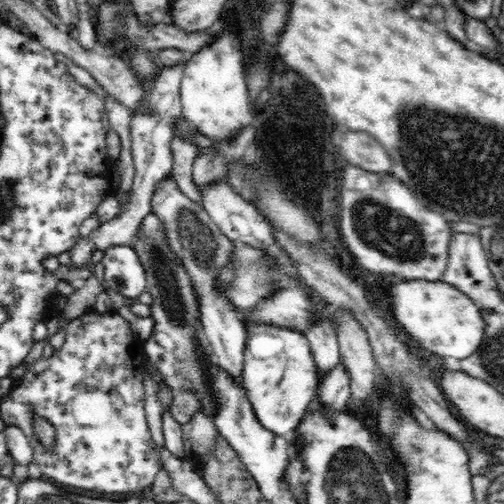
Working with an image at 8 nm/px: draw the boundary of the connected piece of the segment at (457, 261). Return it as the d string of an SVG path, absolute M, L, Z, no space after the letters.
M453 232L448 244L448 268L443 276L443 282L455 286L458 290L467 294L480 309L495 311L502 304L502 292L497 288L496 280L492 276L485 250L480 244L478 236L464 234L464 232Z

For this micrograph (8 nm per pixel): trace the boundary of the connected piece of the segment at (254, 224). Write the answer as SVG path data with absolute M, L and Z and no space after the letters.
M225 181L208 184L204 188L198 188L202 196L202 206L208 218L217 226L223 236L226 236L231 242L234 239L242 239L243 243L254 244L256 248L267 250L269 245L276 241L274 231L258 209L236 194Z

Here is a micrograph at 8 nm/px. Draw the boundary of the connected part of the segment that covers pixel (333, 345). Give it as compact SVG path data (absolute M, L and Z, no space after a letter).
M323 321L302 331L307 335L317 368L321 373L330 373L341 362L339 343L335 330Z

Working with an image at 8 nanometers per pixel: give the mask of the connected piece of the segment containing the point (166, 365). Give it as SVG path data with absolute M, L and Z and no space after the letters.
M155 212L142 220L142 228L133 249L146 270L147 291L152 296L150 316L156 322L150 338L143 342L148 359L155 364L169 389L169 416L181 425L192 421L196 413L204 413L211 420L219 412L218 396L214 394L214 376L207 366L209 345L199 317L199 297L190 272L183 259L167 242L167 227Z

